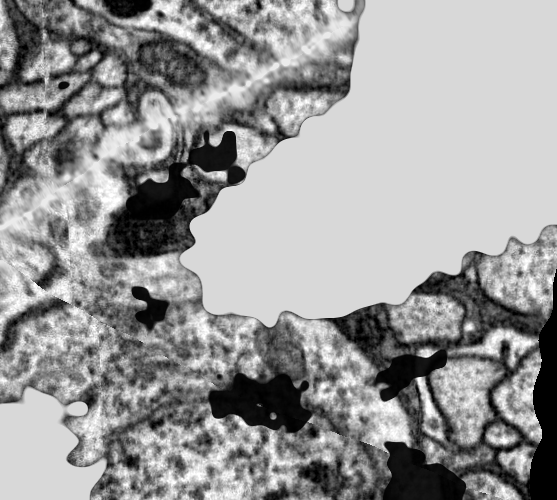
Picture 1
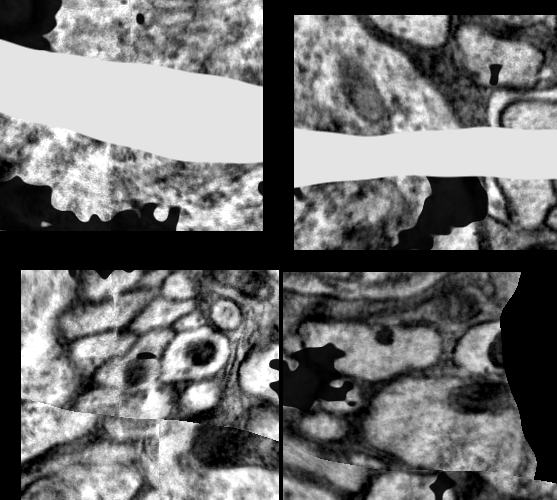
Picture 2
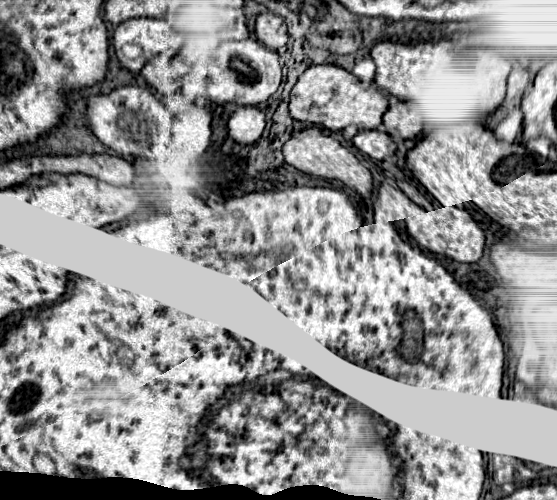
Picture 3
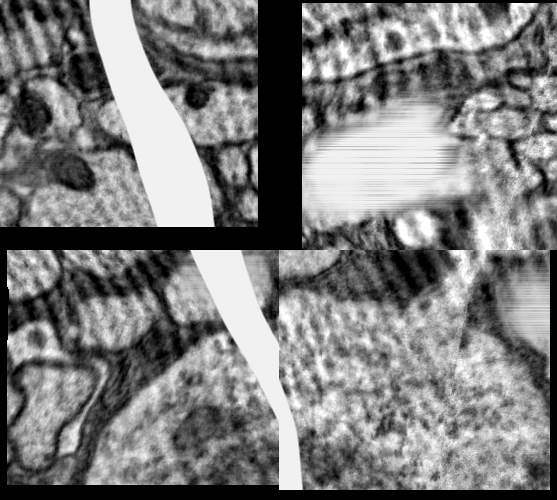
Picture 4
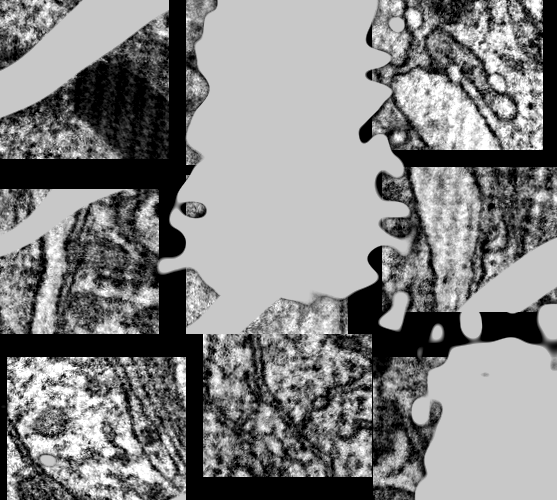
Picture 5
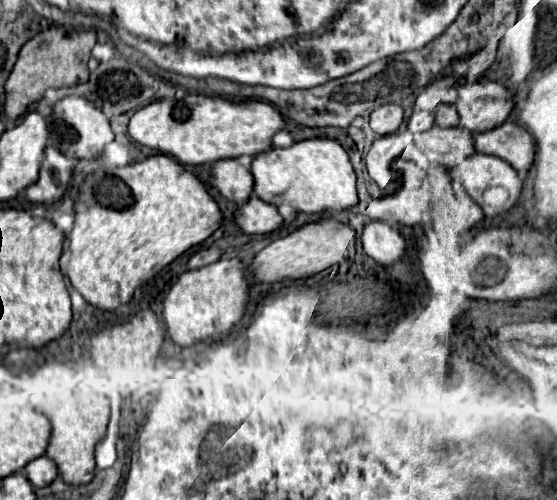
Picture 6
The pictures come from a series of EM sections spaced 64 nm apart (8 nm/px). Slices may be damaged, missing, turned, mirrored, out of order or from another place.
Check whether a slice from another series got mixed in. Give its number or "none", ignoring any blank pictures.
5

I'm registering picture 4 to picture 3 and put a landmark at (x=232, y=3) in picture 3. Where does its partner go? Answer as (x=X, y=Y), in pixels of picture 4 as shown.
(x=475, y=104)

